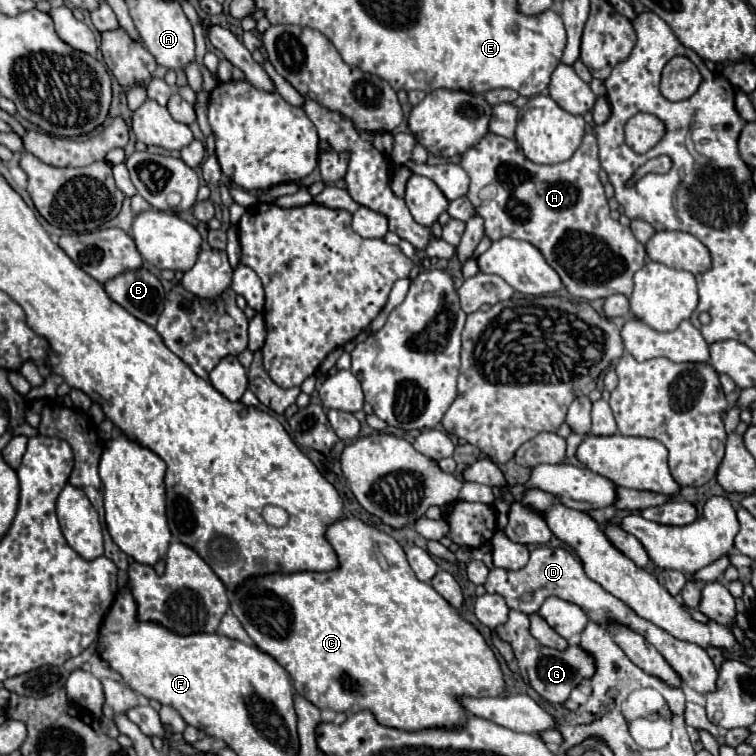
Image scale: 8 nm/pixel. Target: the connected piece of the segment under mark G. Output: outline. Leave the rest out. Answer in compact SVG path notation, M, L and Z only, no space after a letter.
M510 610L510 618L508 622L504 622L502 626L496 628L498 636L506 642L510 642L510 646L514 648L514 654L518 658L518 666L520 672L526 676L526 682L548 702L552 704L564 704L570 696L570 692L582 682L594 676L596 672L596 662L592 658L590 652L586 652L582 646L568 646L566 650L554 650L554 648L546 648L542 646L532 634L530 634L530 620L524 612L518 610Z

